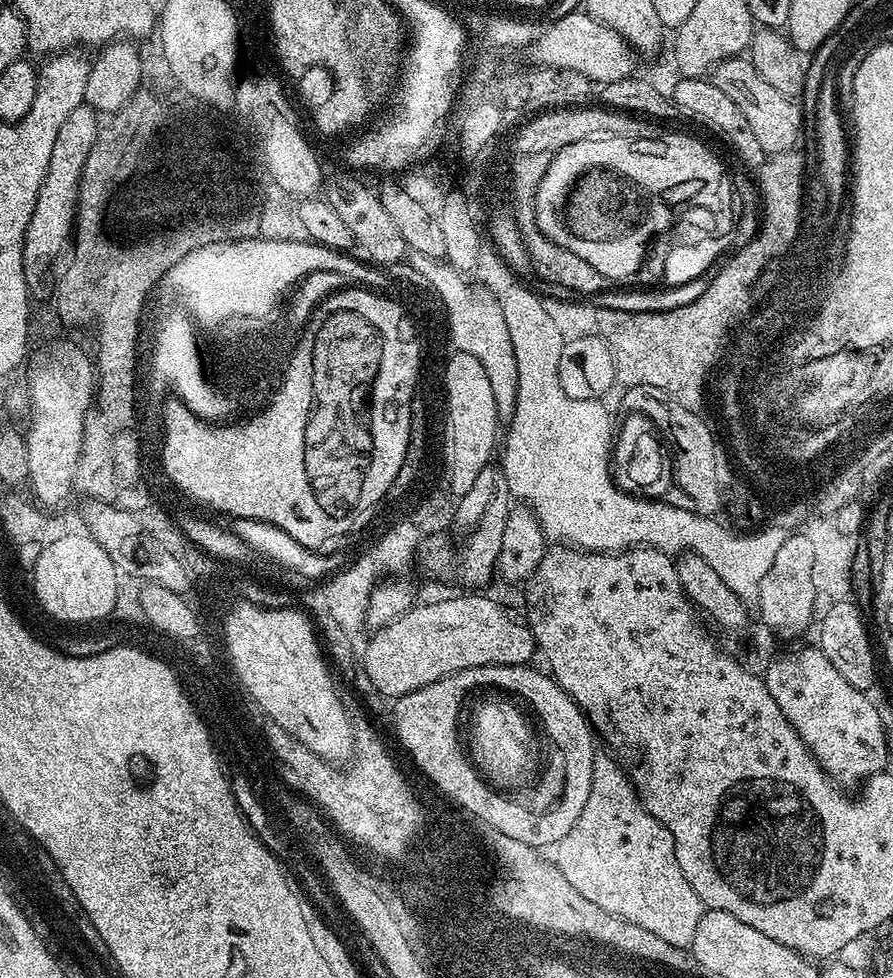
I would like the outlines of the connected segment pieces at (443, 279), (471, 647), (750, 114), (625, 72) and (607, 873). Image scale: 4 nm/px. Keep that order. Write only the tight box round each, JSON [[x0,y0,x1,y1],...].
[[411,254,520,426],[362,596,537,698],[714,58,800,154],[535,11,637,85],[554,750,706,948]]

